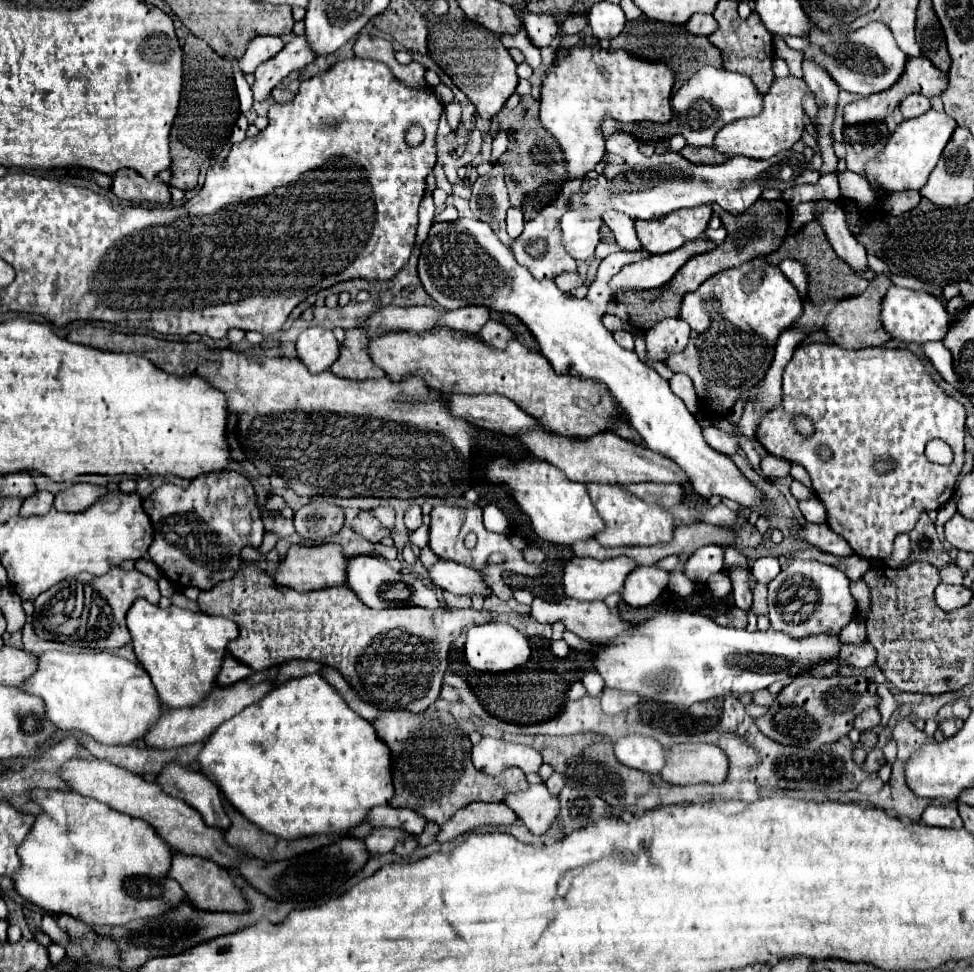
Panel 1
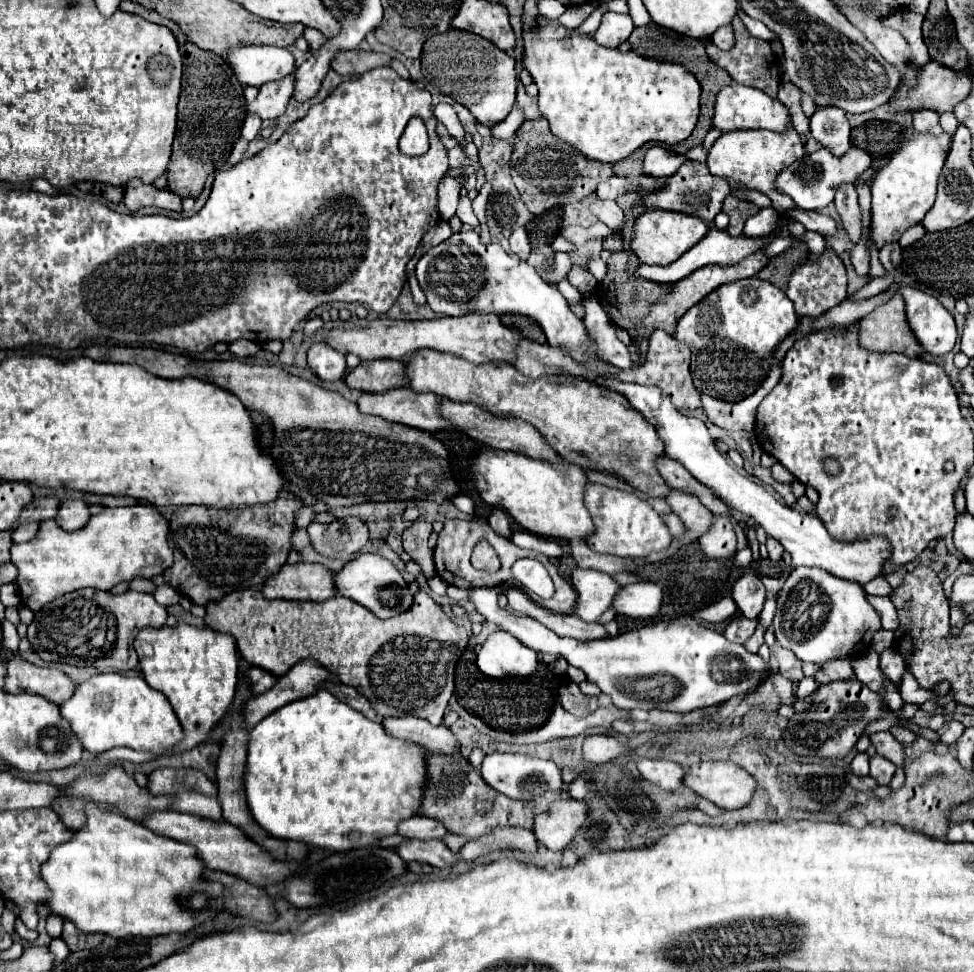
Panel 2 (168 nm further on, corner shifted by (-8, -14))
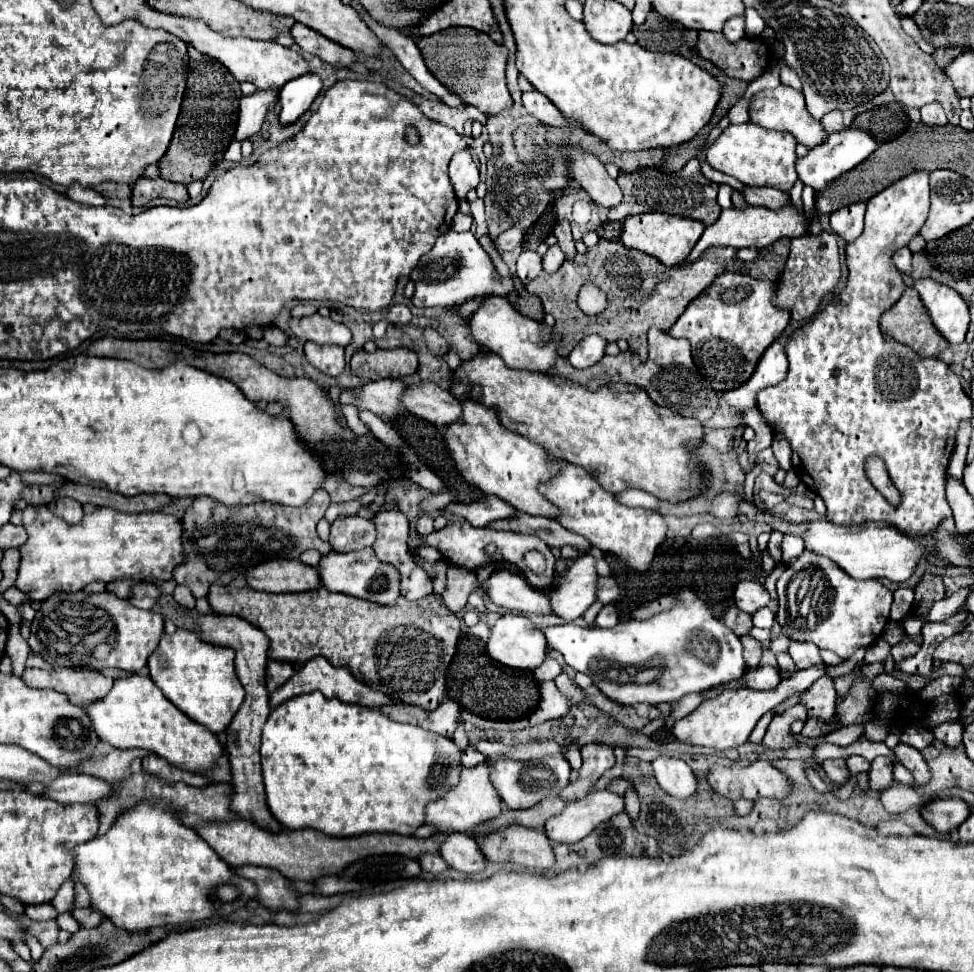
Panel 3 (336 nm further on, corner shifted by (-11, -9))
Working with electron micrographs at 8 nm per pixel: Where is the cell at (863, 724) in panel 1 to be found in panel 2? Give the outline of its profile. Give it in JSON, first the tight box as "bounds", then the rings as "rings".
{"bounds":[871,732,905,768],"rings":[[[877,732],[871,736],[871,744],[875,746],[877,754],[891,760],[897,768],[903,768],[905,764],[905,750],[903,746],[891,736],[891,732]]]}

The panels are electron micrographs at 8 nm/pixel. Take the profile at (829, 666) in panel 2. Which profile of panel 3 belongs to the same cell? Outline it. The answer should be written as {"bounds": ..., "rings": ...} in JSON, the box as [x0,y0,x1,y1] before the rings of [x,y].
{"bounds":[790,641,826,669],"rings":[[[792,641],[790,643],[790,657],[798,665],[798,669],[826,665],[822,661],[822,657],[820,657],[820,649],[814,643],[798,643],[798,641]]]}

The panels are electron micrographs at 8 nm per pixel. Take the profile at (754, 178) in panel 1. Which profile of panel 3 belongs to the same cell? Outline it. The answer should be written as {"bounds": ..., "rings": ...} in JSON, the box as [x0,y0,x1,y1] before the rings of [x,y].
{"bounds":[796,129,876,193],"rings":[[[846,129],[840,133],[832,133],[828,137],[826,143],[814,147],[806,157],[800,157],[796,163],[796,171],[798,171],[798,179],[812,187],[816,193],[822,193],[832,181],[836,181],[836,177],[842,177],[844,173],[852,171],[856,165],[860,165],[864,159],[868,159],[870,153],[876,151],[876,141],[872,141],[872,137],[864,131],[856,131],[856,129]]]}

